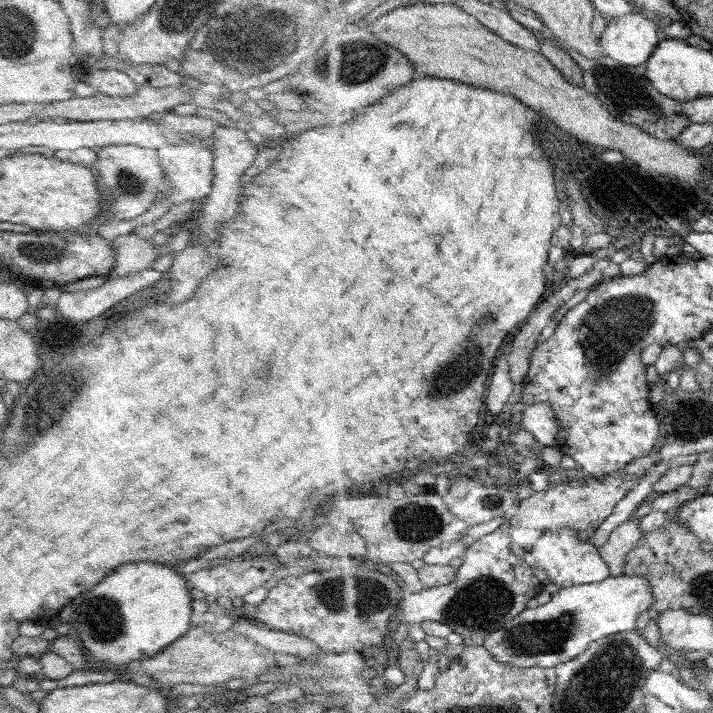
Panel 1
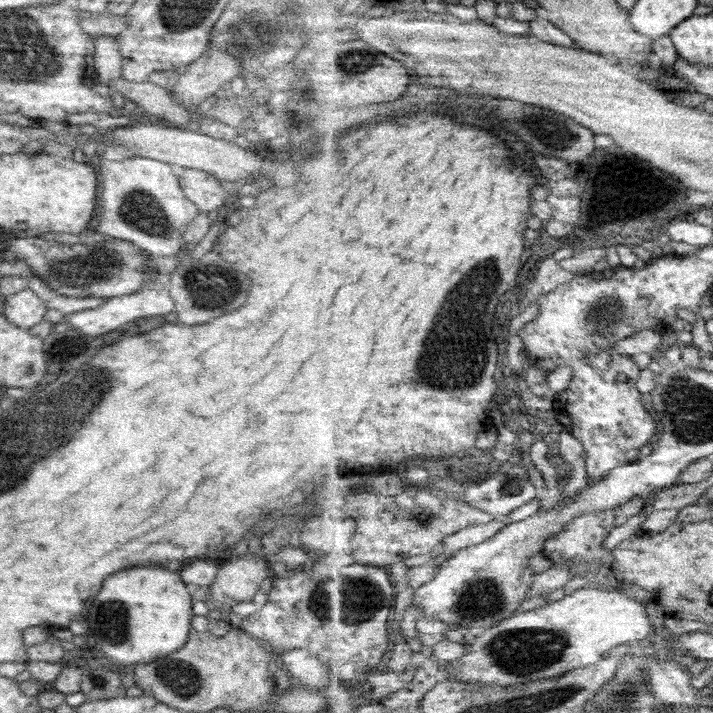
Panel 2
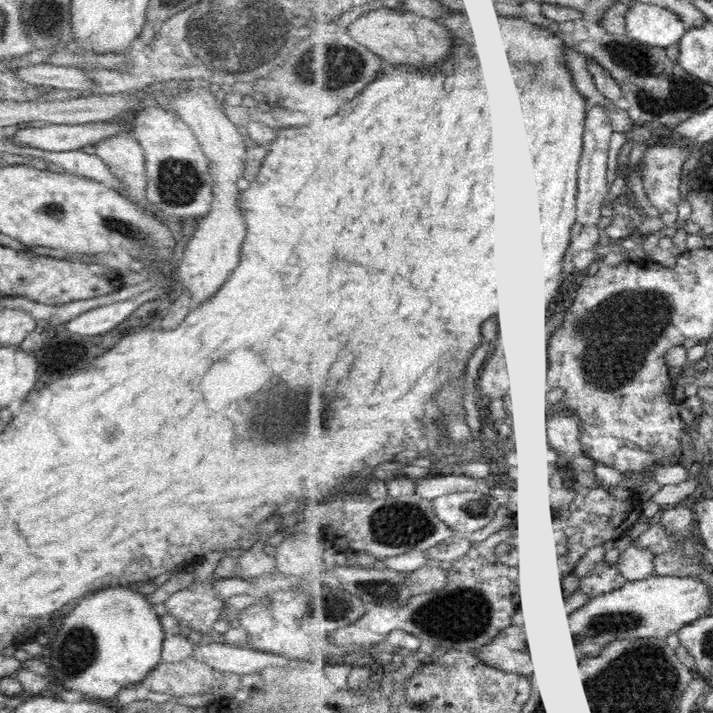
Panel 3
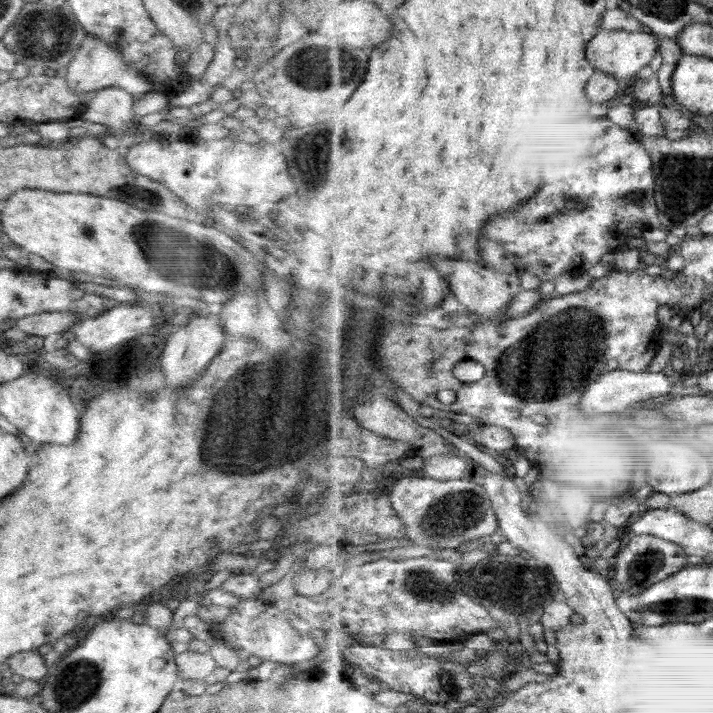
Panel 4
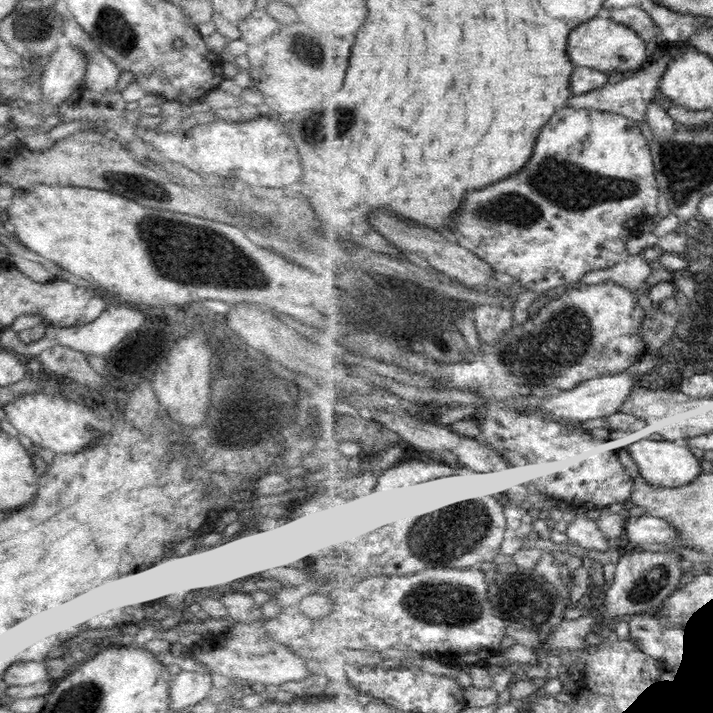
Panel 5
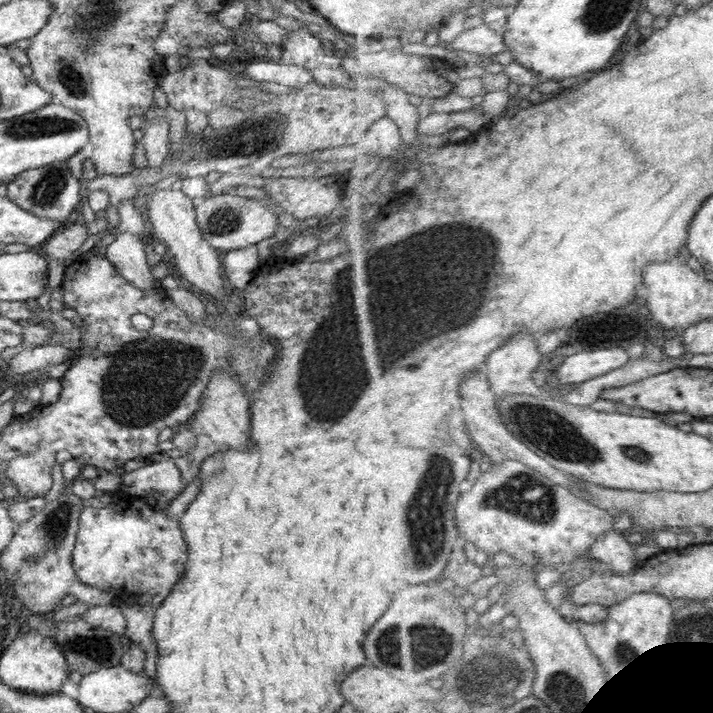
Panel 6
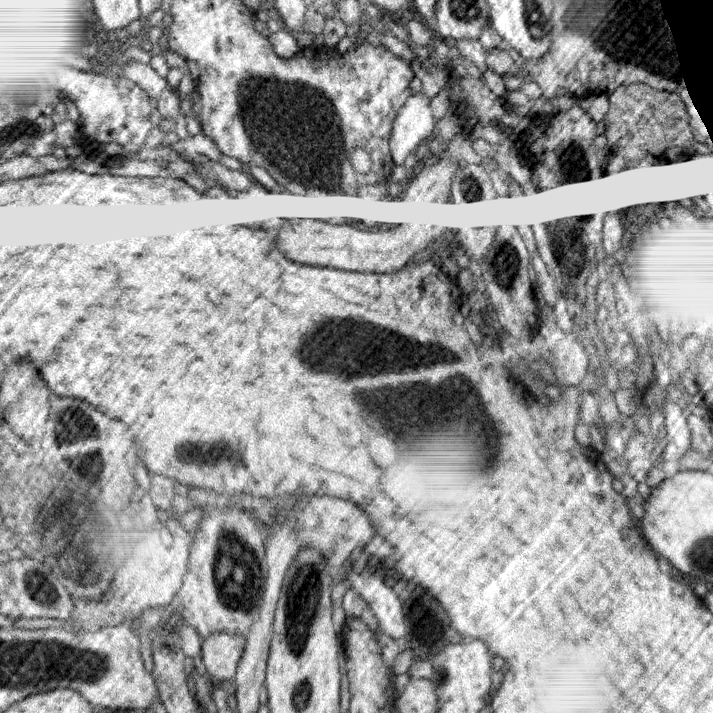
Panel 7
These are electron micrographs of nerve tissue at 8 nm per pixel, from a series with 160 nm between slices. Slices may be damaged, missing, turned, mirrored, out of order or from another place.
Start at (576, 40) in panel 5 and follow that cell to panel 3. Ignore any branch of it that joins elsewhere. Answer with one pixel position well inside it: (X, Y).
(656, 25)

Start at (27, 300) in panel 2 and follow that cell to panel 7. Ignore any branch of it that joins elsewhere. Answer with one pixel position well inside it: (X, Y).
(419, 701)

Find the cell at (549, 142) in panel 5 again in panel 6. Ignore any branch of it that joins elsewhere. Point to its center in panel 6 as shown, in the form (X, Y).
(133, 550)

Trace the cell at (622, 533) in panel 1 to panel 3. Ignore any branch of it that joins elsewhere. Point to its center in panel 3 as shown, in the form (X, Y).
(636, 563)

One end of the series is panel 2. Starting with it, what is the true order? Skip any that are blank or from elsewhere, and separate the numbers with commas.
2, 1, 3, 7, 6, 4, 5

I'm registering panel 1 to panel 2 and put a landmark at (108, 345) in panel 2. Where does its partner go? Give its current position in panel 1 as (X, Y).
(104, 329)

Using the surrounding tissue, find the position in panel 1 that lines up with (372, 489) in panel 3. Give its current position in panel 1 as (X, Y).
(390, 488)

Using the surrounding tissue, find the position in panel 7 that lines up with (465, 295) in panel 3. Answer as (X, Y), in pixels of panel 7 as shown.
(270, 251)

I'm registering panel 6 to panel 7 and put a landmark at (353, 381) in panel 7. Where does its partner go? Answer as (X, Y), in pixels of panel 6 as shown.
(368, 361)

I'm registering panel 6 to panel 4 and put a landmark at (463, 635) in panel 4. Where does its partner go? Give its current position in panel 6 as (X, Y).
(241, 83)

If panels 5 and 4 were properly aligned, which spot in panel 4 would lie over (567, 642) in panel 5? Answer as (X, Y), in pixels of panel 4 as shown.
(563, 630)

